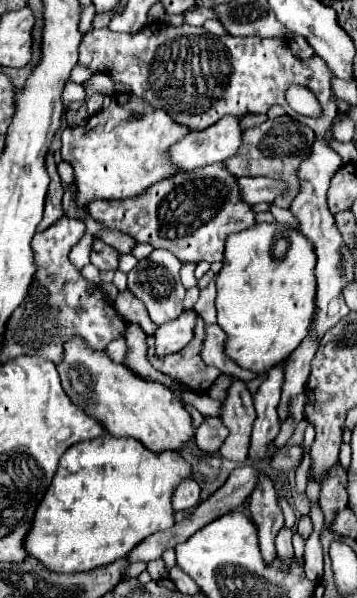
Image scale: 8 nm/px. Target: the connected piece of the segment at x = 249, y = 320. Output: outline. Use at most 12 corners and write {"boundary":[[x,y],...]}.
{"boundary":[[282,223],[226,241],[224,353],[256,375],[314,317],[314,247]]}

